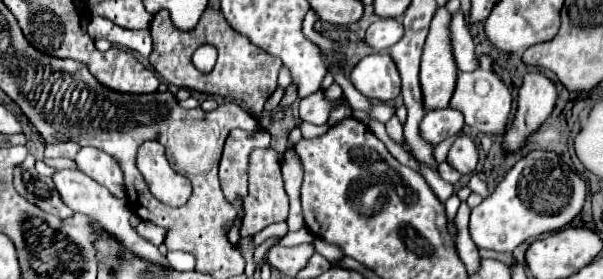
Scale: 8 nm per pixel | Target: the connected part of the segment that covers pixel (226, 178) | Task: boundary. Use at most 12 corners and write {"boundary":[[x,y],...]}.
{"boundary":[[232,130],[225,141],[218,175],[226,201],[238,215],[226,233],[246,213],[248,153],[268,148],[271,135]]}

